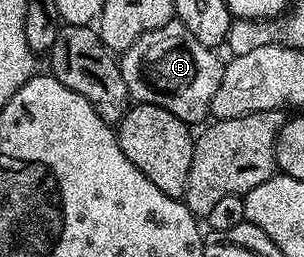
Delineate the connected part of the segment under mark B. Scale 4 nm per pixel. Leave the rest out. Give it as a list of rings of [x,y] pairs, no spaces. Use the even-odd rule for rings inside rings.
[[[172,20],[165,23],[161,28],[153,28],[145,32],[138,40],[125,51],[122,51],[118,59],[121,68],[121,76],[125,80],[127,90],[136,103],[157,104],[157,108],[165,108],[165,112],[173,112],[181,121],[188,124],[196,124],[211,112],[211,101],[217,92],[217,88],[223,79],[224,63],[219,62],[219,58],[214,49],[203,46],[189,28],[185,28],[183,23]]]

